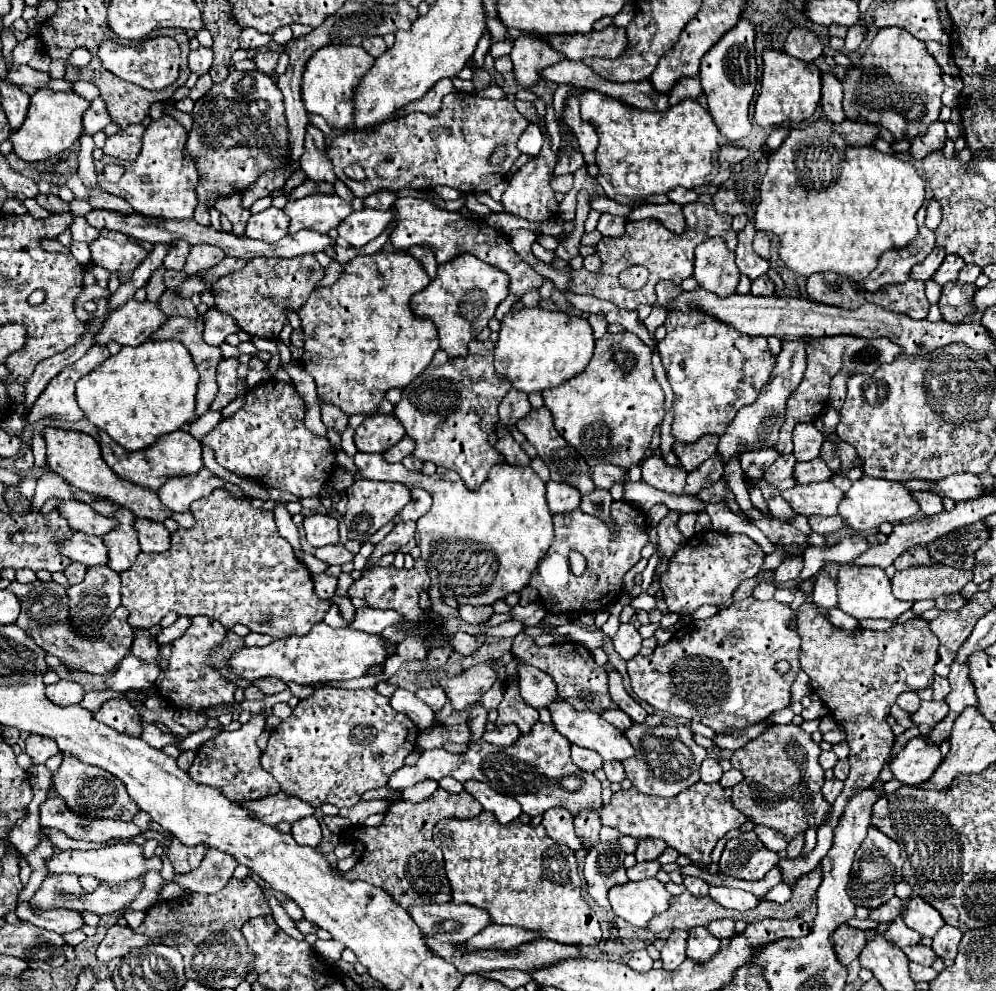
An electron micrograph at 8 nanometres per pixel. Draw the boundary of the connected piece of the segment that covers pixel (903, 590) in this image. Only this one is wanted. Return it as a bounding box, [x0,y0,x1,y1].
[891,566,973,602]

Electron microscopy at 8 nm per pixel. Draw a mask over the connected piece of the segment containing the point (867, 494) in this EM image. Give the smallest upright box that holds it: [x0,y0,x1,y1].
[839,476,919,532]

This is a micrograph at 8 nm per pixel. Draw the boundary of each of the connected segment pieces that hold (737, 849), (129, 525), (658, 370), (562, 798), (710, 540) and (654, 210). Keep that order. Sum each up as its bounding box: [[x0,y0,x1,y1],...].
[[719,832,779,880],[103,508,141,574],[652,350,674,411],[387,722,601,816],[663,532,765,614],[627,202,685,234]]

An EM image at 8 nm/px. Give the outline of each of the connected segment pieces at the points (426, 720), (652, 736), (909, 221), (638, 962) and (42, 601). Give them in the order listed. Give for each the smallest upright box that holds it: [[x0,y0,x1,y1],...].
[[389,688,435,730],[623,714,707,798],[755,118,925,282],[627,950,653,972],[9,582,133,674]]

